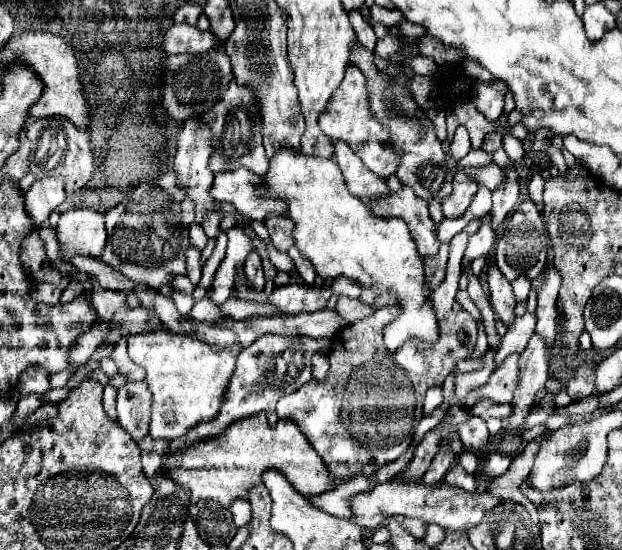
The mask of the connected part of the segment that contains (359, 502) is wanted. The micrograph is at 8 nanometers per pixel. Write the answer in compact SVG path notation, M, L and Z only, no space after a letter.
M384 483L378 485L372 493L360 493L356 497L352 497L352 509L354 509L354 517L350 521L358 523L362 529L378 529L386 517L414 517L414 519L422 519L424 523L436 523L444 529L470 529L474 525L478 525L484 517L486 511L492 511L494 507L498 507L500 503L504 503L500 497L494 497L490 493L484 495L476 495L476 493L468 493L464 489L458 487L450 487L446 483L440 483L440 487L430 489L424 487L424 483Z

